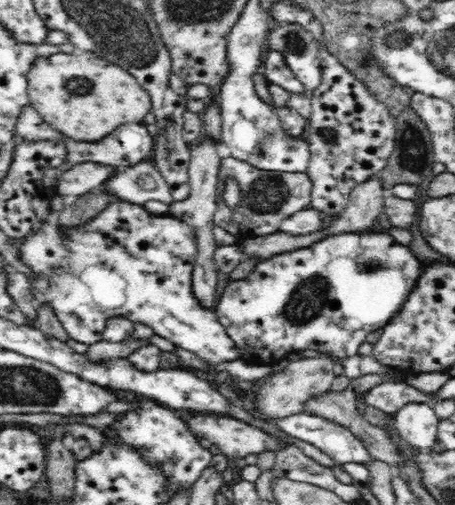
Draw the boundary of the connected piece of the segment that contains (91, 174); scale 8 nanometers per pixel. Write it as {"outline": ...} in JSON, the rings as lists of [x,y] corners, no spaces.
{"outline":[[[96,163],[73,165],[61,175],[53,194],[67,201],[85,196],[100,188],[113,171],[112,166],[106,167]]]}

